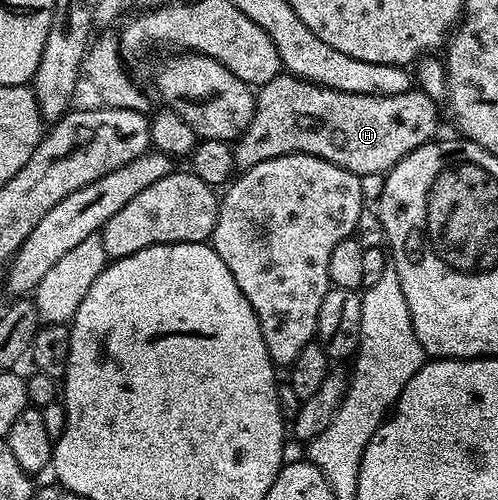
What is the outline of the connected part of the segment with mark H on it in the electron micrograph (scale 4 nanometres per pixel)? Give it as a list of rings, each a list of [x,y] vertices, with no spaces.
[[[281,73],[259,88],[255,96],[254,117],[244,134],[234,143],[236,165],[240,169],[283,155],[313,155],[361,177],[380,177],[414,149],[433,142],[438,135],[436,130],[440,127],[441,108],[419,89],[397,95],[359,95],[320,87],[296,75]]]

